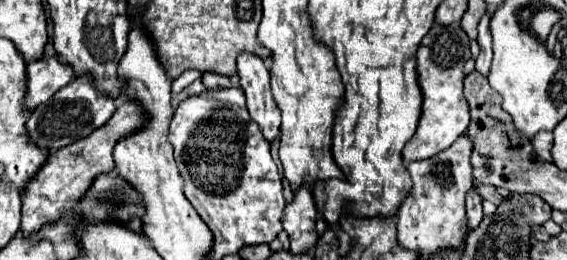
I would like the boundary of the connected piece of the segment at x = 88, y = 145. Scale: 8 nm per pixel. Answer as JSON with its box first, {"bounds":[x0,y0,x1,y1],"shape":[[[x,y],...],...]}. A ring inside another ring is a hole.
{"bounds":[21,102,141,234],"shape":[[[125,102],[117,108],[113,118],[101,126],[101,130],[95,130],[87,138],[77,140],[75,144],[69,144],[57,152],[51,152],[45,166],[37,172],[33,182],[23,190],[23,222],[21,222],[21,234],[31,234],[43,228],[45,222],[57,220],[61,212],[75,206],[75,202],[85,194],[85,190],[91,186],[93,178],[101,172],[113,170],[113,146],[115,142],[137,130],[141,126],[141,108],[135,102]]]}

